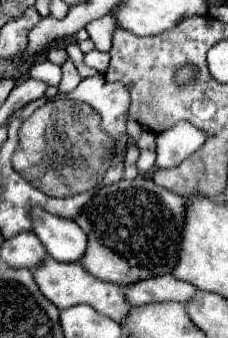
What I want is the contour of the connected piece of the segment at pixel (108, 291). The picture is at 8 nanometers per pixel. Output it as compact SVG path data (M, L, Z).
M47 256L39 266L35 266L35 270L31 270L31 274L35 276L35 282L41 290L41 294L55 304L59 310L63 308L71 308L77 304L89 304L93 306L99 314L113 318L115 322L121 322L123 316L127 314L127 300L121 294L119 286L111 284L111 282L103 282L99 278L95 278L93 274L87 274L87 270L83 270L83 266L79 262L71 262L71 264L63 264L53 260L51 256Z

